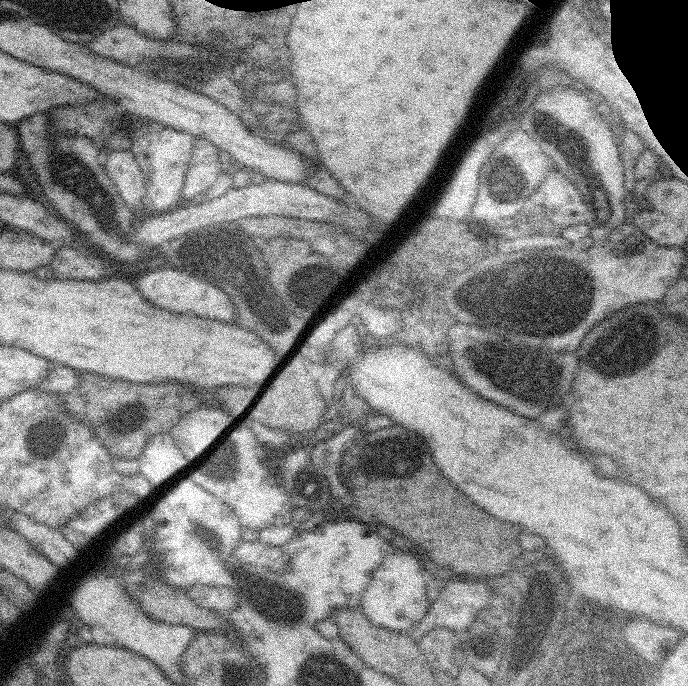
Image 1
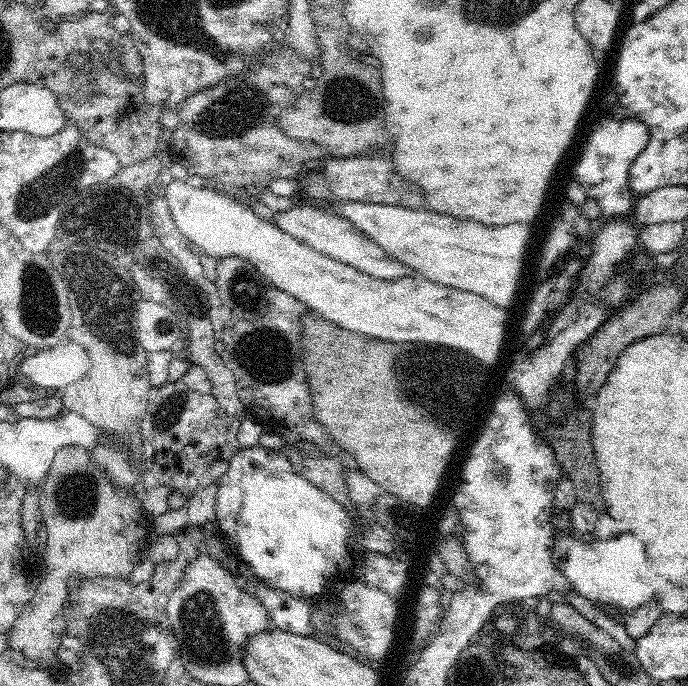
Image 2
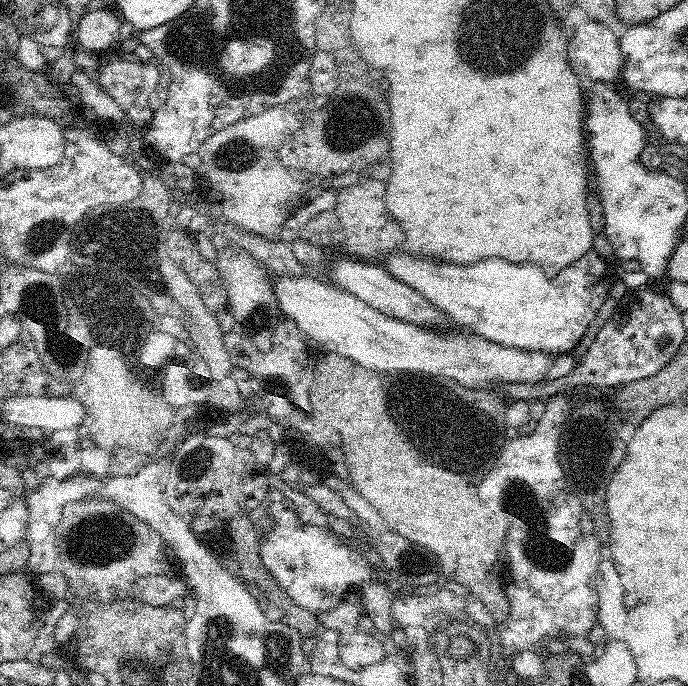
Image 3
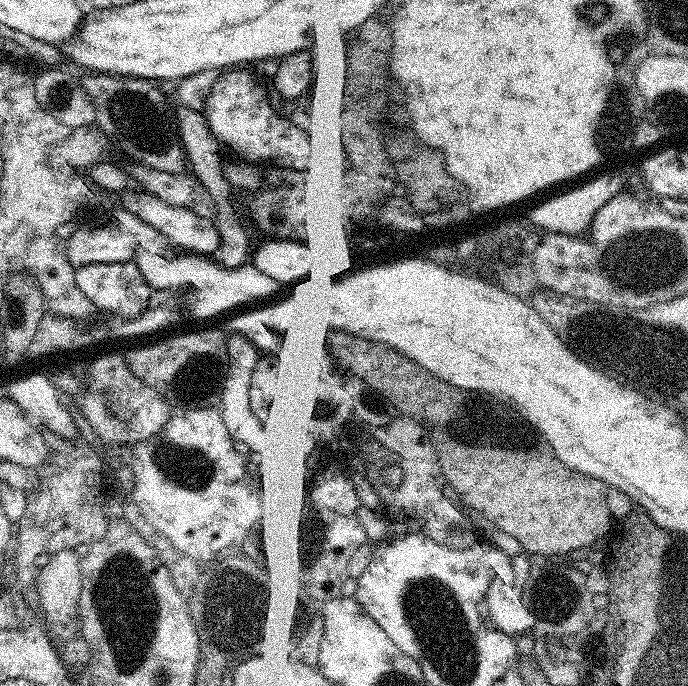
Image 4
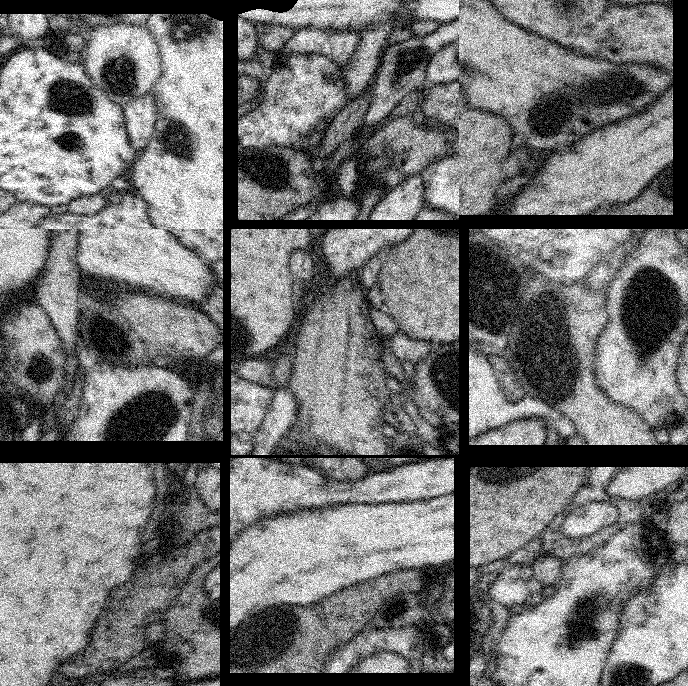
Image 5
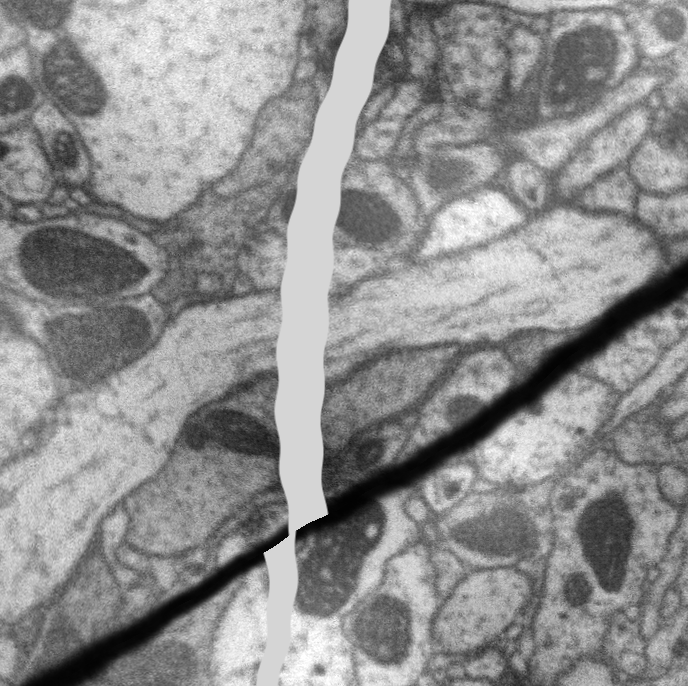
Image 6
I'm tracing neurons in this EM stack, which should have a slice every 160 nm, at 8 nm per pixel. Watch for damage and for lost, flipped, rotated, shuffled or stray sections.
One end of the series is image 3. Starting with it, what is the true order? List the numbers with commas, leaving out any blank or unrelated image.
3, 2, 5, 4, 6, 1

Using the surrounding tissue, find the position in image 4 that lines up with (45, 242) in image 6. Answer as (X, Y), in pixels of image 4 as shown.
(671, 236)

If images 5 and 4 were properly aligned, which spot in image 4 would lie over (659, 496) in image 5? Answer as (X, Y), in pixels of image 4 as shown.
(385, 509)

